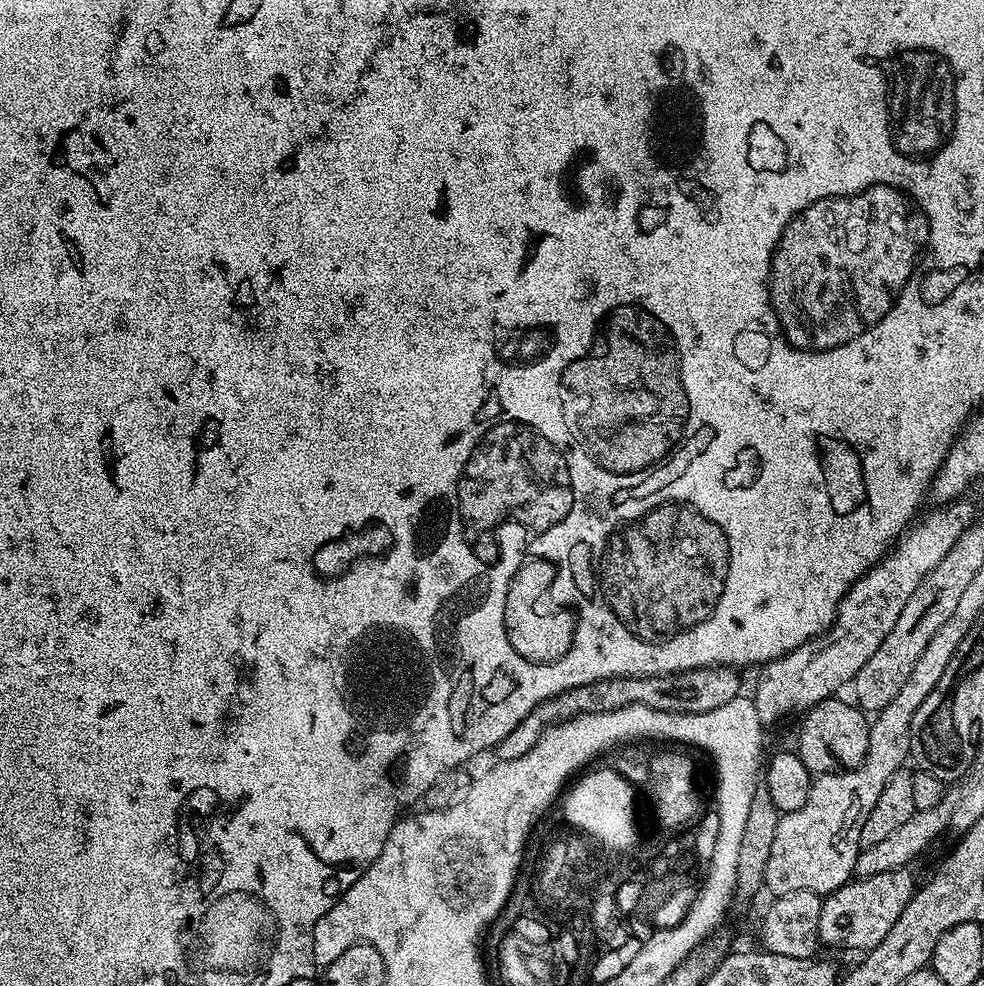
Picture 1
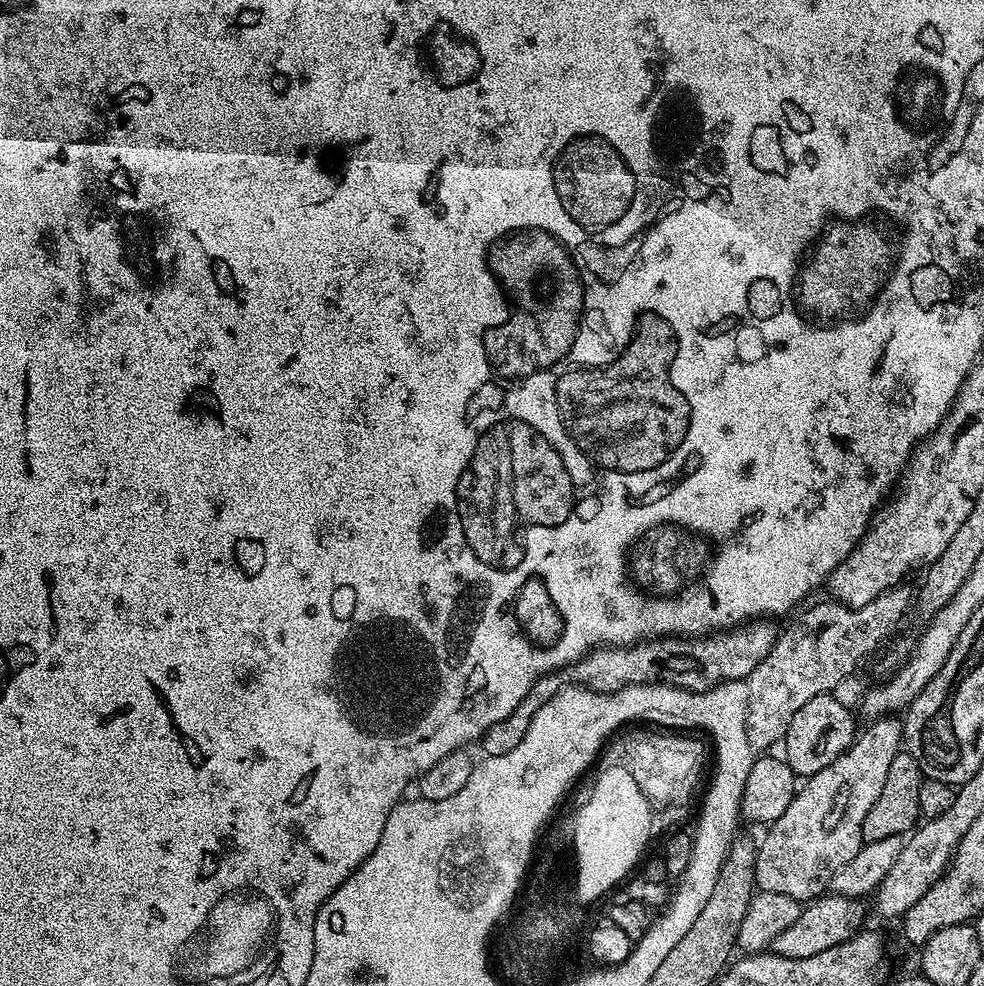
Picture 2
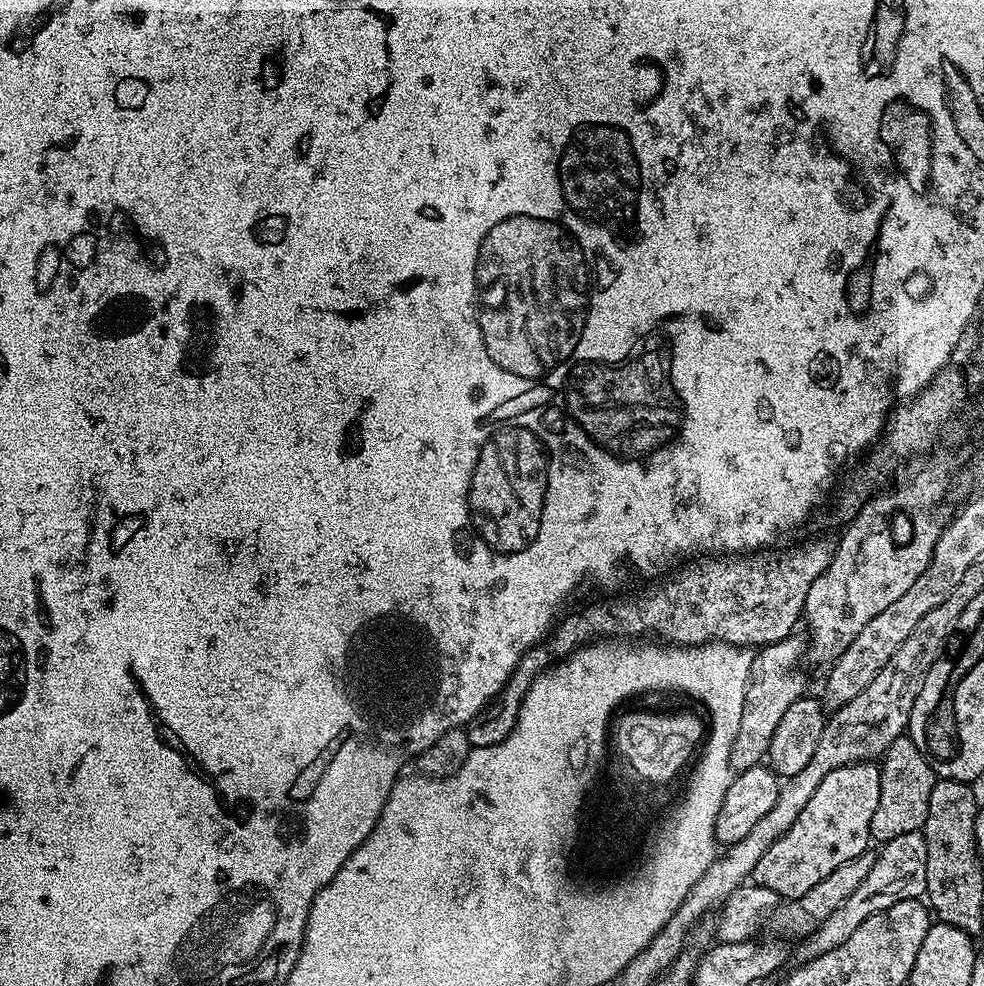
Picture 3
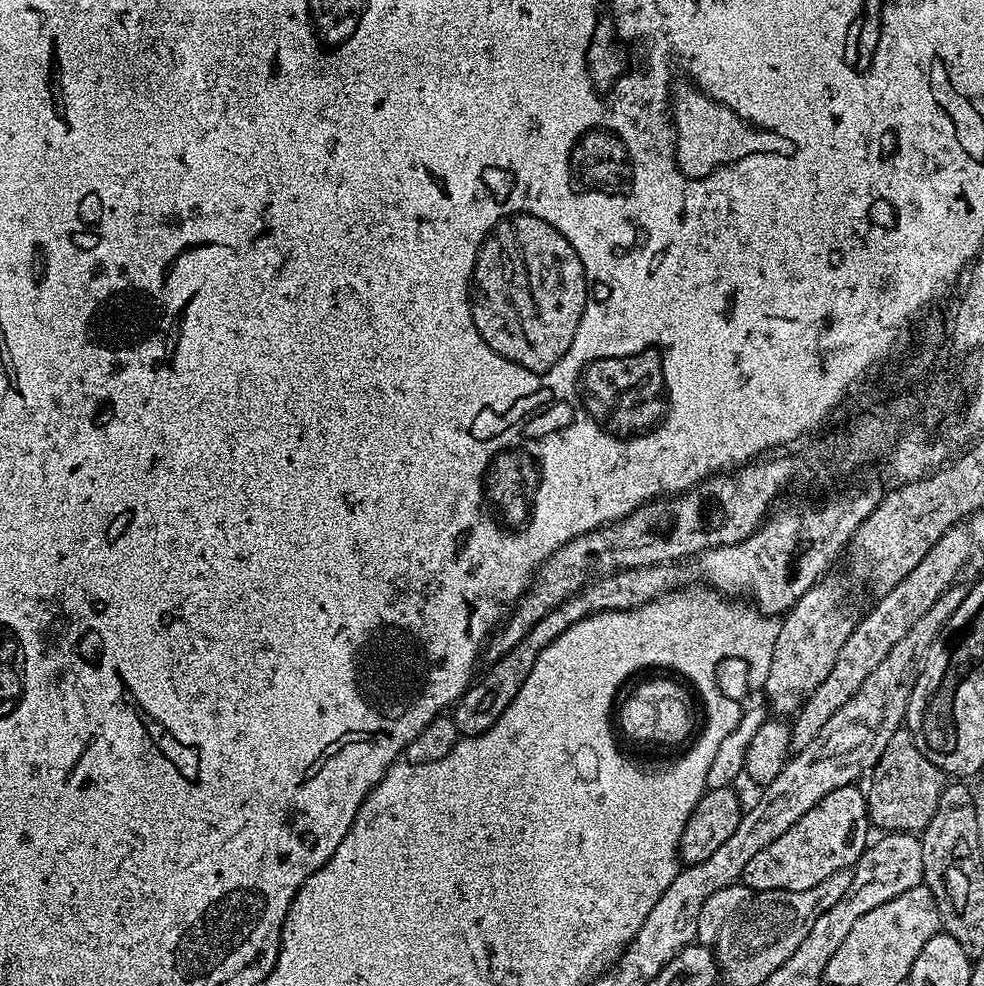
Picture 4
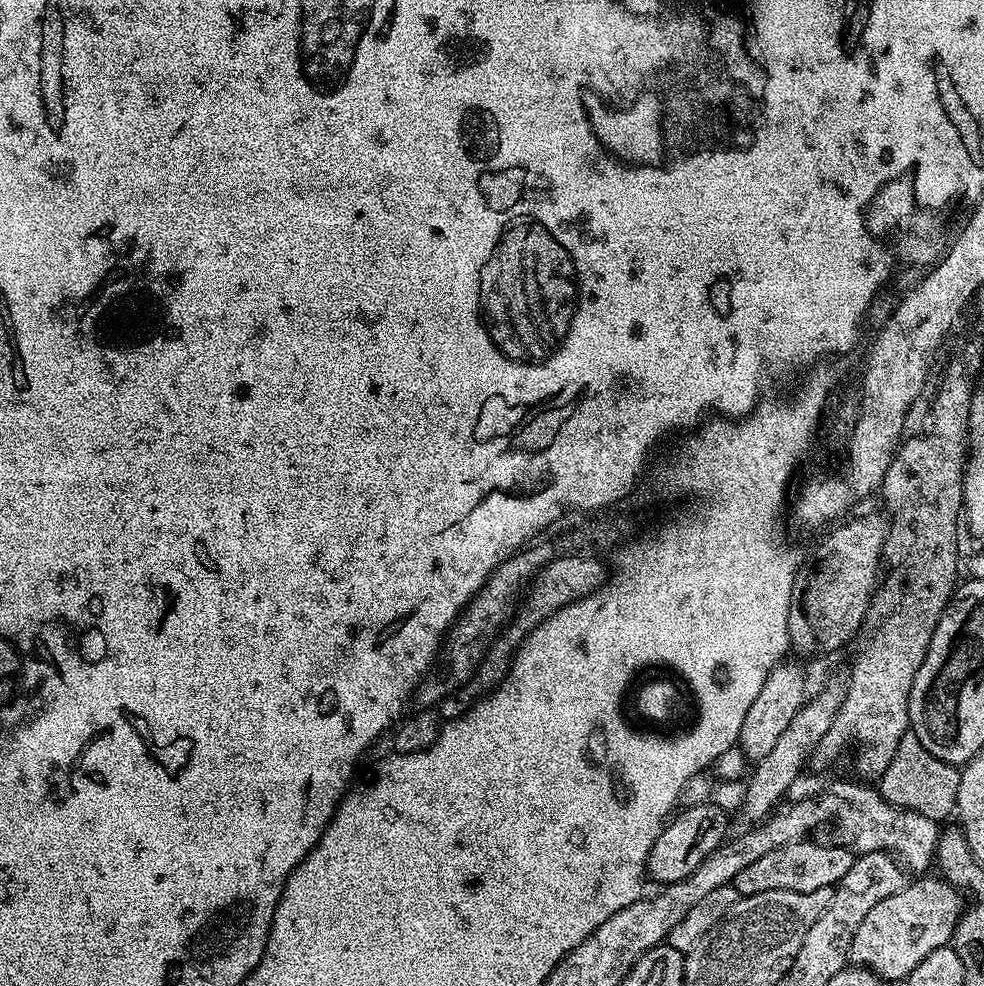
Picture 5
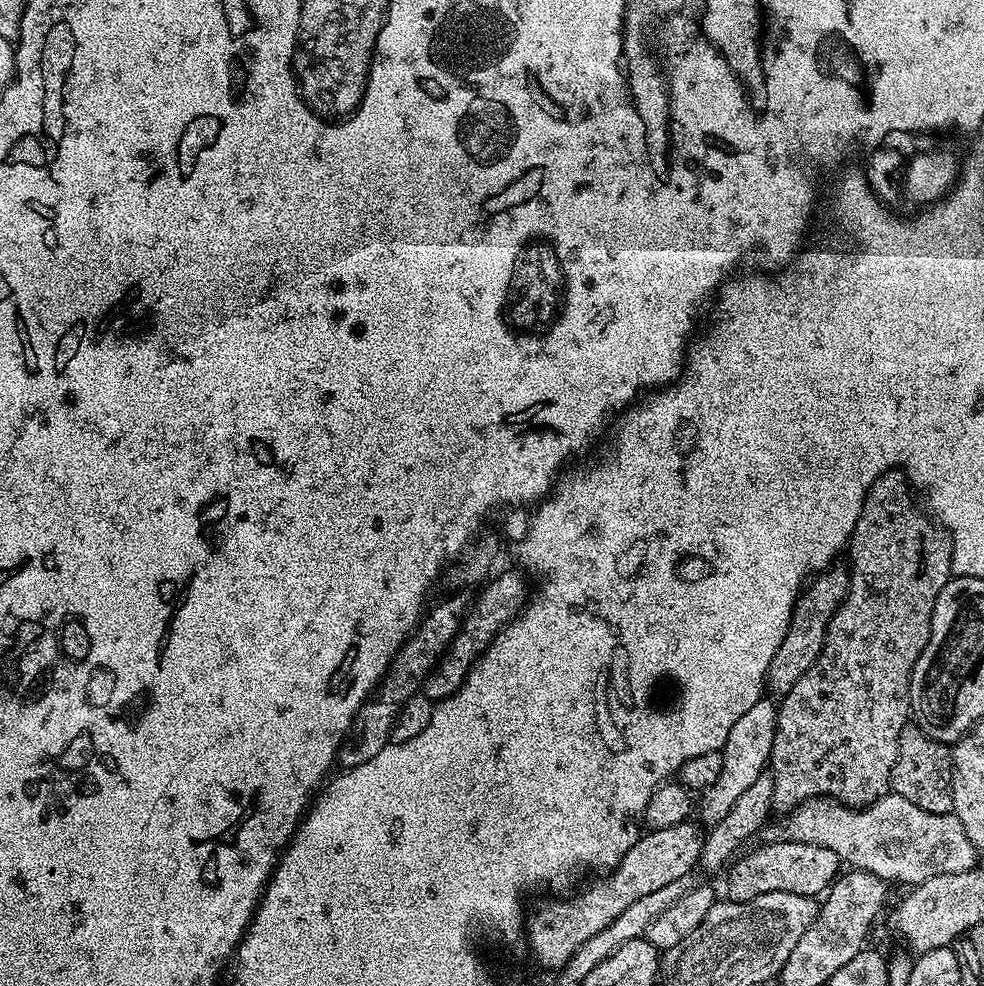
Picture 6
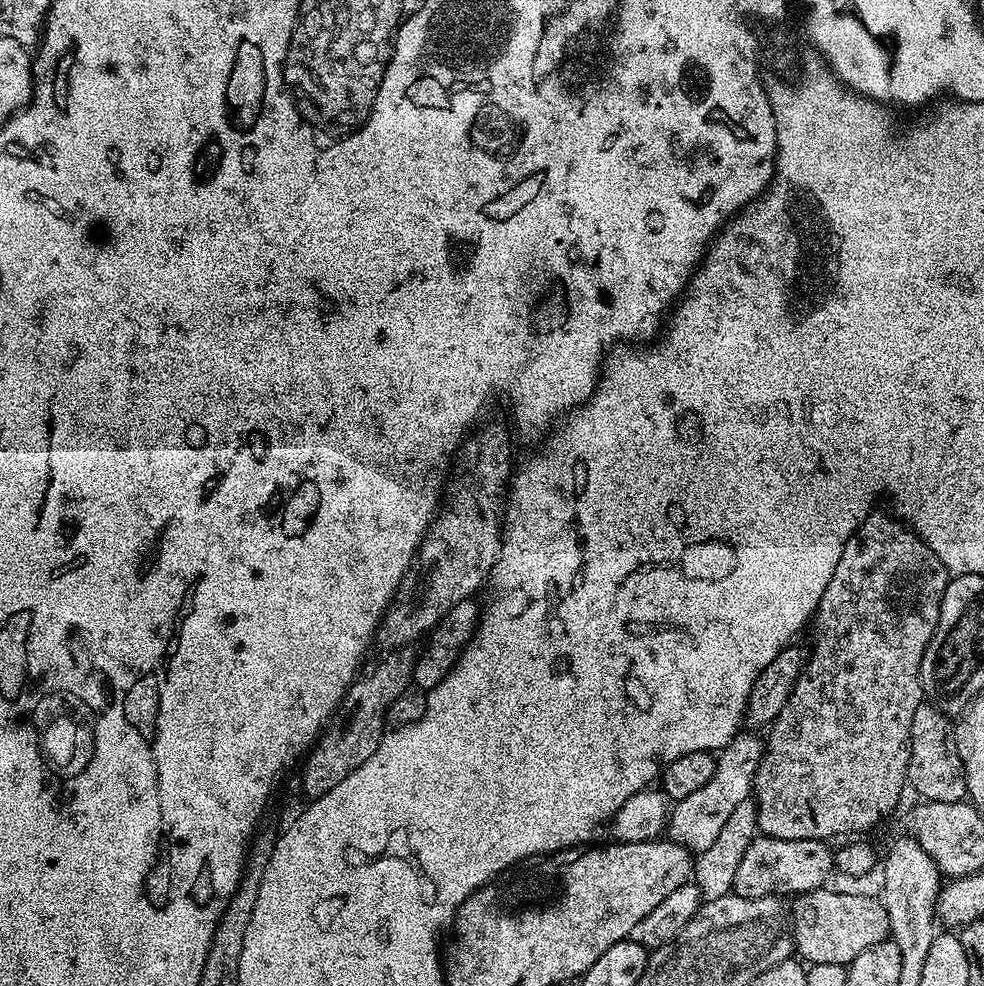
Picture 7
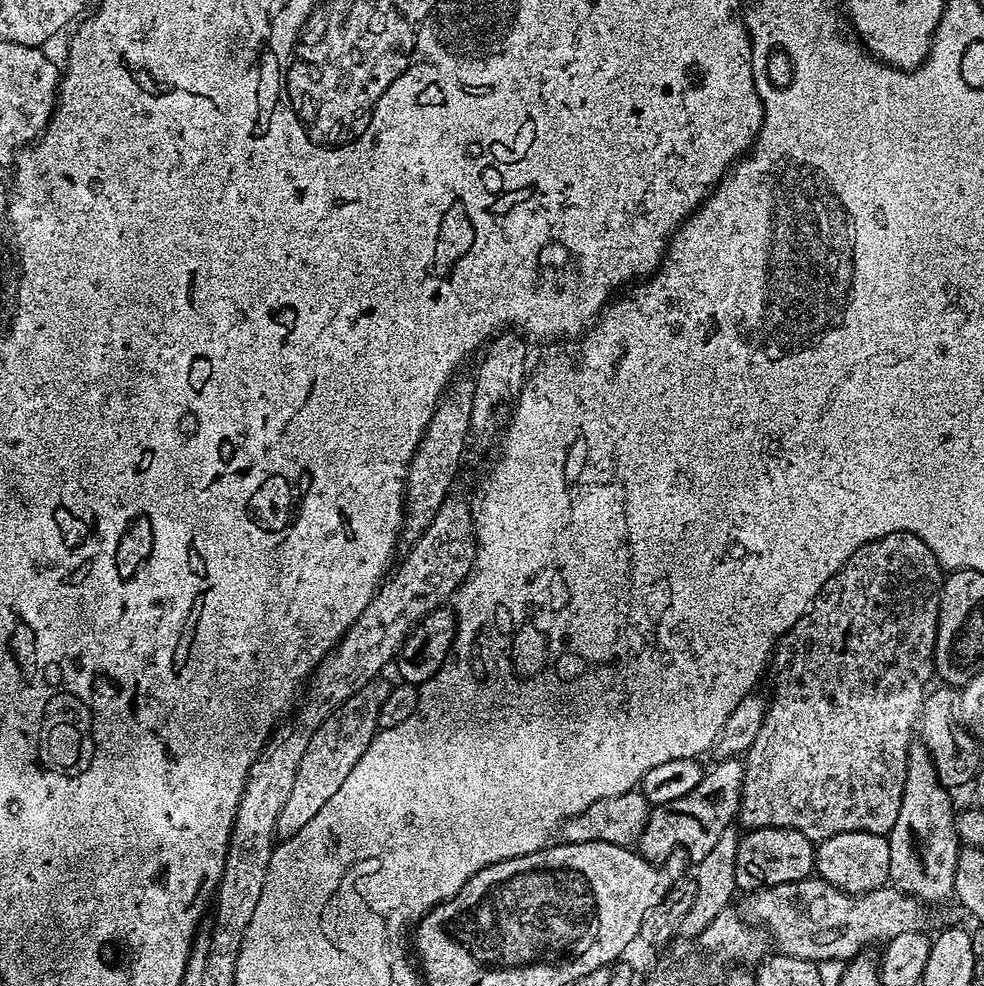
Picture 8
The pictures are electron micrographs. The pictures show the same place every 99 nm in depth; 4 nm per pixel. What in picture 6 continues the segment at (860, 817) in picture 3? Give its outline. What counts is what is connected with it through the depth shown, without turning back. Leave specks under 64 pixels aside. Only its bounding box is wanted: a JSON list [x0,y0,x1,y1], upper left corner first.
[727,843,842,902]

